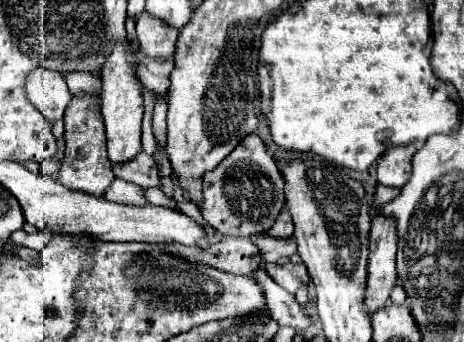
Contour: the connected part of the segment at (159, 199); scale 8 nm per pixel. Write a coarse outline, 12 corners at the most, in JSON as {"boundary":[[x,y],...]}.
{"boundary":[[160,188],[144,190],[144,198],[150,204],[168,206],[174,204],[164,196]]}

